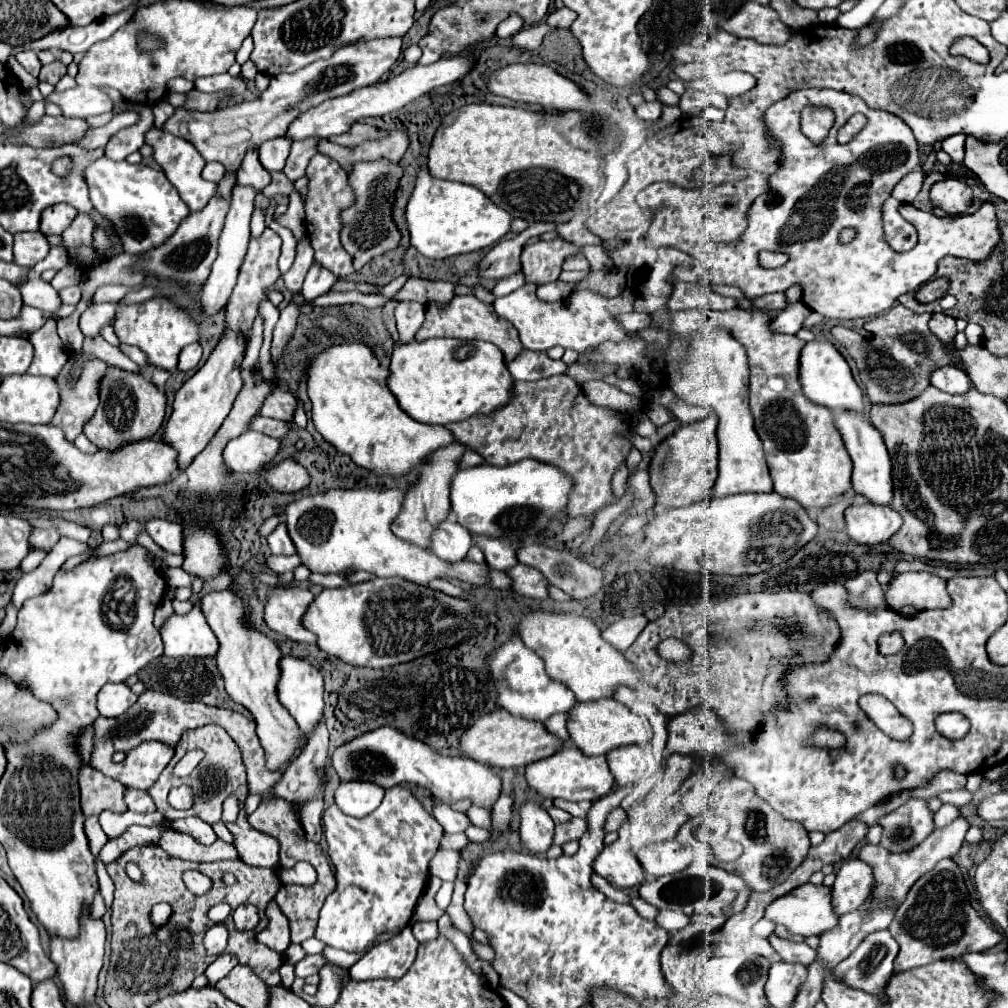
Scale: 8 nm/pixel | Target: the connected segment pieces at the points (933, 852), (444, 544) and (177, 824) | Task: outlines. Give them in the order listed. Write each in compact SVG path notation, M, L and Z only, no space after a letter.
M957 818L953 820L953 824L949 824L949 828L939 828L939 830L933 830L921 844L917 844L913 850L907 850L907 852L889 852L885 850L883 846L873 846L873 844L867 844L861 848L859 852L859 860L867 860L869 866L873 868L875 872L875 880L877 880L877 892L875 894L875 900L873 900L873 908L877 908L879 904L883 906L891 906L891 908L899 908L901 902L905 900L909 888L923 876L927 874L939 860L943 858L953 858L963 840L965 840L965 832L967 832L969 824L965 822L965 818Z
M443 520L433 530L433 536L429 540L429 550L447 562L463 560L469 548L471 548L469 532L453 520Z
M183 818L183 820L175 820L173 822L173 830L179 830L179 832L187 832L191 834L197 842L201 844L213 844L217 840L213 828L203 822L203 820L197 820L197 818Z

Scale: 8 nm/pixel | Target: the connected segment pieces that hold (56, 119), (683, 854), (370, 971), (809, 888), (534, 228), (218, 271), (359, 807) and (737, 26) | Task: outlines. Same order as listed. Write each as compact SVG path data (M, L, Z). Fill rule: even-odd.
M43 116L39 124L25 126L21 134L11 136L9 142L17 144L17 140L25 140L25 144L35 148L47 148L53 144L67 144L77 140L81 132L85 132L87 122L81 118L67 118L67 116Z
M677 840L647 844L637 852L637 858L643 864L645 872L655 878L665 876L665 874L673 874L673 872L681 872L693 860L691 850L681 846Z
M405 928L397 938L373 946L357 964L349 968L351 978L377 980L377 978L397 978L409 970L409 964L415 960L419 942L413 938L411 930Z
M803 884L793 892L777 898L765 910L765 918L777 924L785 924L791 934L801 934L801 936L819 936L821 932L831 930L839 922L839 916L833 912L833 906L831 906L831 888L815 886L815 884Z
M534 222L512 239L504 239L499 244L495 244L485 254L485 258L477 264L479 278L503 280L503 278L521 271L520 255L522 252L521 248L523 248L525 242L532 237L554 231L556 226L553 222Z
M241 186L233 188L233 204L231 204L231 210L227 214L227 220L225 220L225 226L223 226L223 232L221 232L221 238L219 238L219 256L211 266L211 274L205 282L203 296L201 296L203 310L205 310L207 316L219 312L229 302L229 296L235 288L237 274L239 274L239 268L241 268L243 258L247 254L247 244L249 244L249 238L251 238L249 236L249 220L251 220L253 208L255 208L253 202L255 202L253 188L241 188Z
M343 782L335 790L335 802L345 814L349 814L353 818L363 818L381 804L383 794L385 794L385 790L377 788L375 784Z
M743 2L723 28L739 38L753 38L761 44L785 44L791 36L791 30L779 20L777 12L757 2Z

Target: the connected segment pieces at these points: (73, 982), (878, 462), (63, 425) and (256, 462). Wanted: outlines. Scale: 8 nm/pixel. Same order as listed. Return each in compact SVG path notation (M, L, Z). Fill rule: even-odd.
M83 908L81 916L81 932L77 938L59 938L51 936L51 960L57 964L59 980L65 988L65 996L75 1004L81 1006L83 1002L95 1004L95 990L97 990L97 974L103 966L103 948L105 948L105 924L99 918L91 916L91 908Z
M837 412L835 424L843 436L843 442L851 454L853 460L853 476L851 484L853 490L873 504L891 504L893 500L893 480L891 480L891 458L883 444L883 436L875 432L875 428L861 416L849 416L849 412Z
M101 360L85 362L75 388L67 386L69 368L71 368L71 362L67 362L61 374L57 376L57 382L61 386L61 404L51 424L61 428L67 440L75 440L83 432L85 420L89 420L89 416L93 416L97 408L97 400L99 400L97 380L101 380L101 376L105 374L107 364Z
M245 432L225 446L223 458L233 472L261 474L277 456L281 442L261 432Z

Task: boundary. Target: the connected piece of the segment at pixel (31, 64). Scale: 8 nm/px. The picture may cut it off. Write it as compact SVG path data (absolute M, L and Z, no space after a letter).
M21 50L21 52L17 52L17 60L19 60L19 64L21 64L27 72L31 72L33 76L39 74L41 62L39 62L35 50Z

